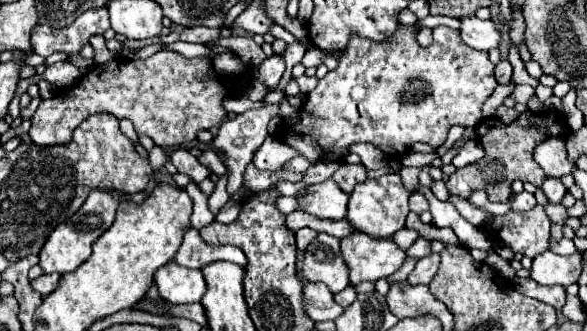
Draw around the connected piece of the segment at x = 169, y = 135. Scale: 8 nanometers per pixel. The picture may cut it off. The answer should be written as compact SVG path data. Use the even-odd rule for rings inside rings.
M158 51L148 59L132 61L132 59L114 59L102 65L94 65L78 85L66 89L64 95L54 93L50 99L42 99L40 107L32 117L32 127L28 131L30 139L36 145L68 145L72 141L72 131L94 111L108 111L118 119L130 119L138 135L148 135L156 145L162 147L178 147L182 143L190 143L196 139L200 129L218 127L226 119L224 99L230 93L230 87L216 75L210 57L194 57L188 59L176 51Z

